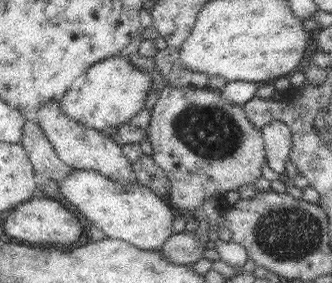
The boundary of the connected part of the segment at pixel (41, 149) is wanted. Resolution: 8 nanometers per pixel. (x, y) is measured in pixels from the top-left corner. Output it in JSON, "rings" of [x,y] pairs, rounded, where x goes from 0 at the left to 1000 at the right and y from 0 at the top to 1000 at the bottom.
{"rings":[[[81,424],[75,438],[63,505],[75,516],[102,601],[117,608],[127,629],[175,643],[193,636],[220,604],[214,587],[193,580],[172,555],[120,449],[96,424]]]}

